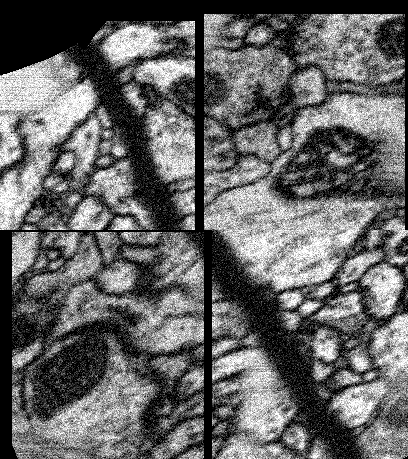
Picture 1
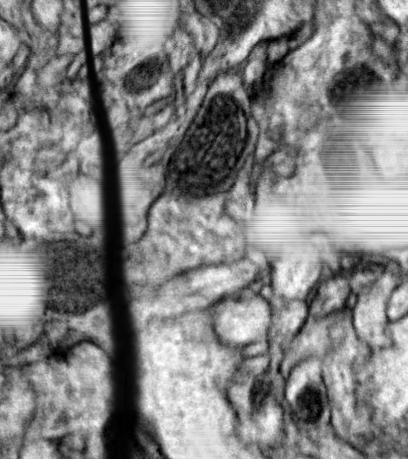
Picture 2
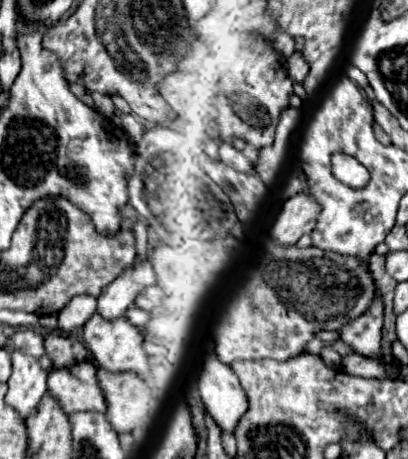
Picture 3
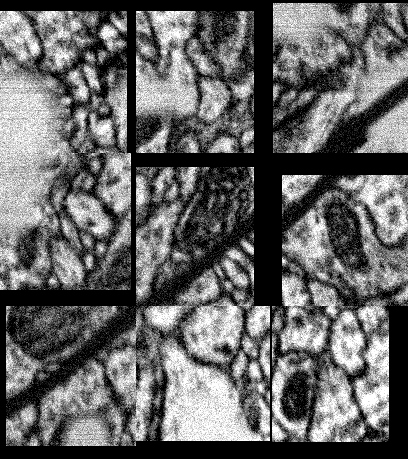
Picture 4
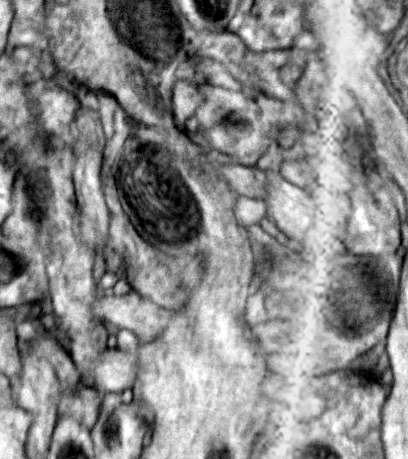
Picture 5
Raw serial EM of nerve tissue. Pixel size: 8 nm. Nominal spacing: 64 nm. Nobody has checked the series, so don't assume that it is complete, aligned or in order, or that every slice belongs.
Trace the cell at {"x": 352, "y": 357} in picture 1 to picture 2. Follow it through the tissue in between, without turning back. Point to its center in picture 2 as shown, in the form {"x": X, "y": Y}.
{"x": 358, "y": 278}

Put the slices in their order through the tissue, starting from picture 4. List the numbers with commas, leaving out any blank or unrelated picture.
4, 3, 2, 5, 1

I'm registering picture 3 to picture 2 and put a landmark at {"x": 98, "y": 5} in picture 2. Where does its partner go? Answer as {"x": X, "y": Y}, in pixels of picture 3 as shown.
{"x": 304, "y": 44}

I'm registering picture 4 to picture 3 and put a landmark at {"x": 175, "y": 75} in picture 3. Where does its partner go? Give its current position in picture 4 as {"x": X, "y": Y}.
{"x": 205, "y": 80}

